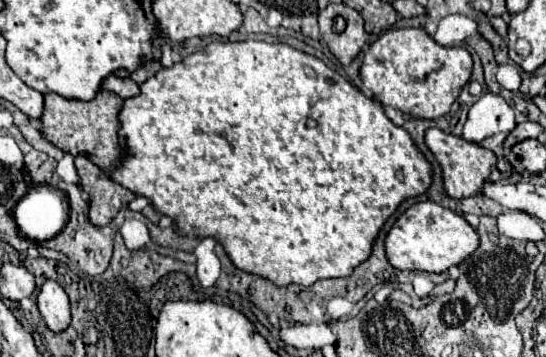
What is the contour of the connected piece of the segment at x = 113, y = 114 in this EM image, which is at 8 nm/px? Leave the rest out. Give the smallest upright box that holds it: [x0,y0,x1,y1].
[41,90,123,172]

